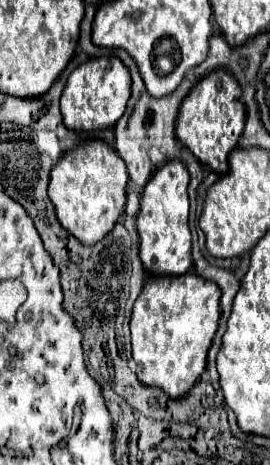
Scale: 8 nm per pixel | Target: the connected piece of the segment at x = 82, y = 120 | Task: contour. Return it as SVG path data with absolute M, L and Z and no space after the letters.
M115 56L89 58L75 68L61 94L61 114L67 128L73 130L101 130L115 126L123 116L131 94L131 76L127 66Z

